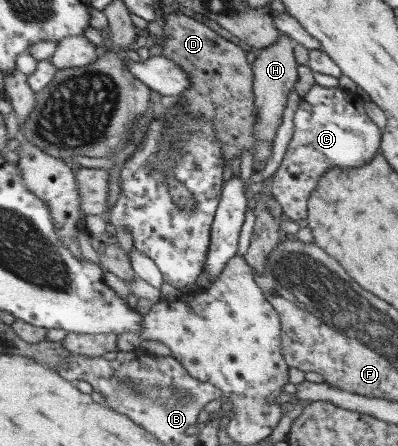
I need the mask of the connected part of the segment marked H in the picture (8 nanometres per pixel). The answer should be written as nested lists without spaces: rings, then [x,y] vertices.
[[[279,30],[279,39],[277,43],[270,45],[259,53],[259,56],[253,63],[255,70],[255,104],[256,114],[258,114],[258,123],[255,125],[256,149],[253,155],[267,161],[272,155],[272,145],[276,137],[276,129],[282,123],[282,113],[286,109],[286,103],[290,98],[290,91],[293,91],[296,81],[298,81],[298,65],[296,61],[295,41],[290,35]]]

